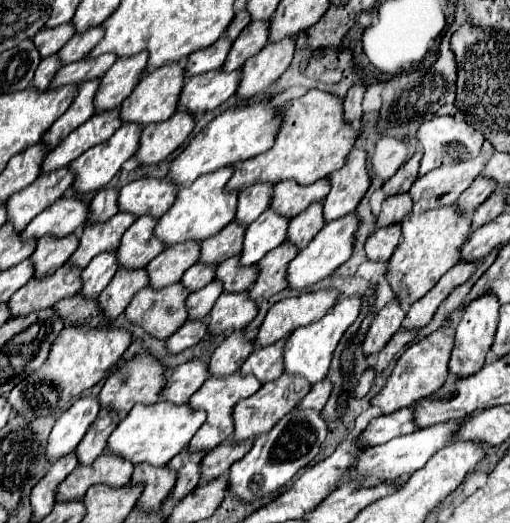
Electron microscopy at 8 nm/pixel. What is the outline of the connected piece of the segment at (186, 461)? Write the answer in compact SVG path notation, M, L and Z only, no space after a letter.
M182 451L178 457L174 457L174 461L170 461L170 465L166 465L166 469L176 469L178 473L178 481L170 493L170 497L174 501L184 499L200 481L200 461L202 461L204 453L188 453Z

